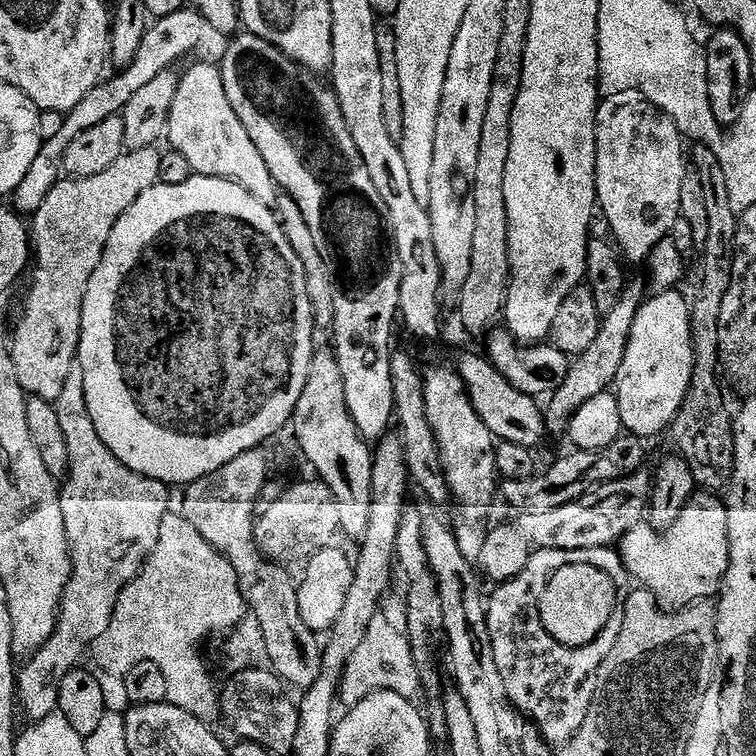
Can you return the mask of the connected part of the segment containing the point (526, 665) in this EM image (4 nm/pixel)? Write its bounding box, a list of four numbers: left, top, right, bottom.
[486,547,630,746]

